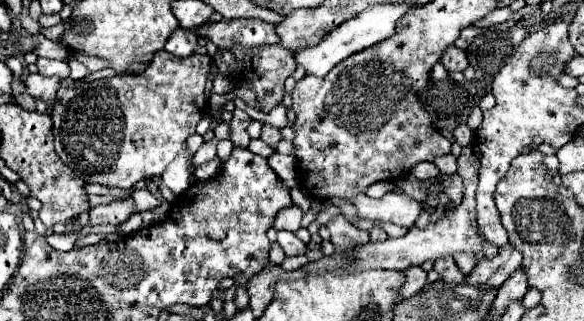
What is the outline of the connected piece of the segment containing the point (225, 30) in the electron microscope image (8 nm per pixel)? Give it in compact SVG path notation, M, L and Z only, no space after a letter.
M246 18L246 20L222 20L214 24L200 24L190 28L196 36L214 42L218 48L232 48L240 44L242 48L256 48L264 44L276 44L278 36L274 24L264 20Z

